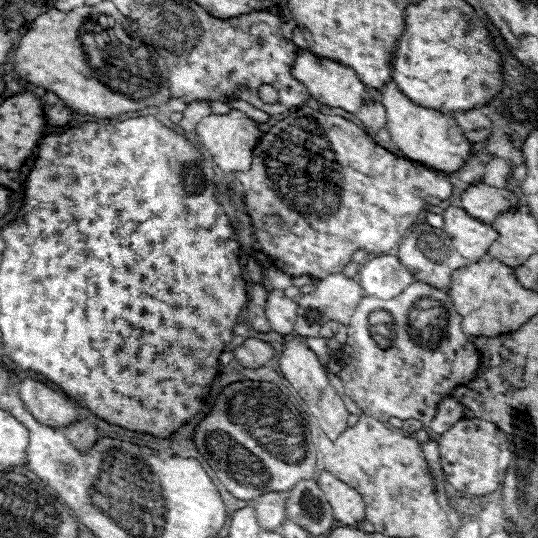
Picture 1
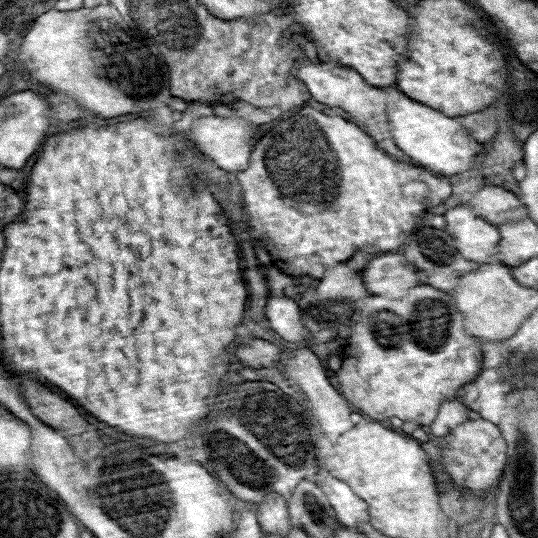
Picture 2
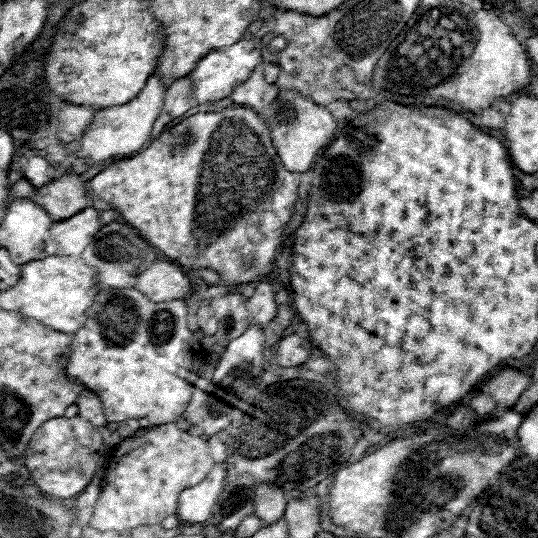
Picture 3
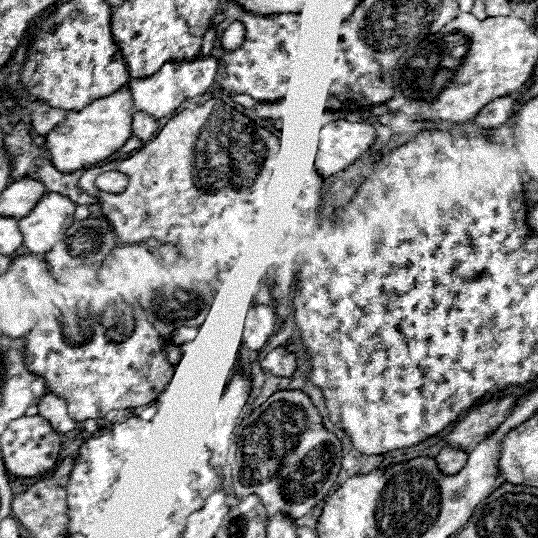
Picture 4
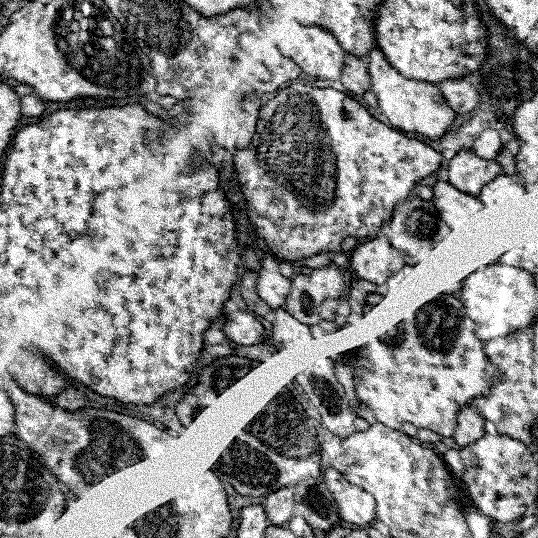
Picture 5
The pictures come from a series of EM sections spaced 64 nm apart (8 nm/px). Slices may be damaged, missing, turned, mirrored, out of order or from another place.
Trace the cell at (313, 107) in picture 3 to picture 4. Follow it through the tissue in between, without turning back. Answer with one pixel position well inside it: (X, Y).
(337, 145)

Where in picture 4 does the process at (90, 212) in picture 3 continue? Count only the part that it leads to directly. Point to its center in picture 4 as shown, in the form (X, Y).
(53, 214)

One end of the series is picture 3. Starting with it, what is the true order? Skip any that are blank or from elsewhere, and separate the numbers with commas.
3, 5, 1, 2, 4

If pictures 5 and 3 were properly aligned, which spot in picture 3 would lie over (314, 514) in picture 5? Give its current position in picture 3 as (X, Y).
(233, 516)

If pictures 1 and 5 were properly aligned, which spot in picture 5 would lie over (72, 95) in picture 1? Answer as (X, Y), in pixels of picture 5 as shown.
(54, 86)

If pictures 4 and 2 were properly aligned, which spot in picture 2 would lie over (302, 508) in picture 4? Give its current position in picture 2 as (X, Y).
(255, 496)

